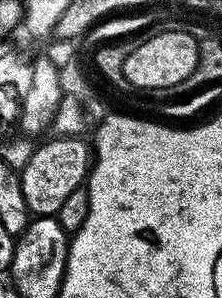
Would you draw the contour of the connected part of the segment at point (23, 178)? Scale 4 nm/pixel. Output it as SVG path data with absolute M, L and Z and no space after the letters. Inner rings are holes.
M56 135L53 141L35 146L30 159L19 170L22 195L26 195L29 214L38 217L54 217L63 201L73 191L78 191L87 182L90 166L94 160L93 150L80 135Z

